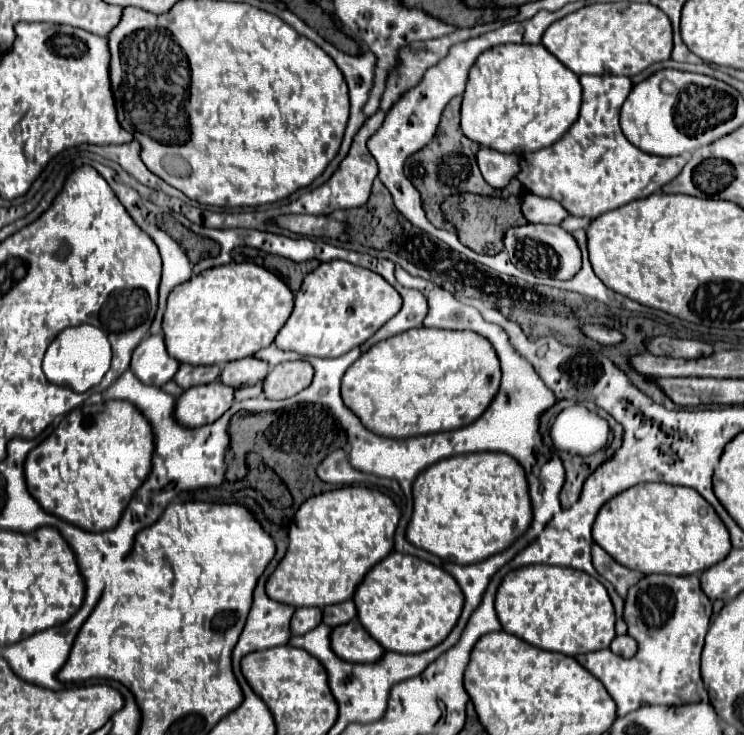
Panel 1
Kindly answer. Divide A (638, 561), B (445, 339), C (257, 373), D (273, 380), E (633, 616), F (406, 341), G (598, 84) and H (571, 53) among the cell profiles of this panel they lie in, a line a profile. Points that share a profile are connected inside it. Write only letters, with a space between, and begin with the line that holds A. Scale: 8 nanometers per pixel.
A
B F
C
D
E
G
H

